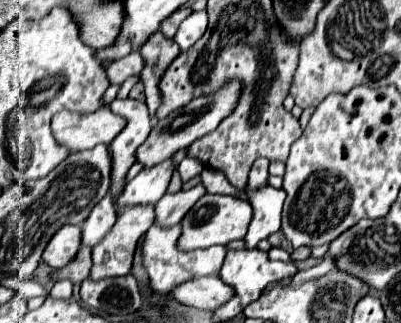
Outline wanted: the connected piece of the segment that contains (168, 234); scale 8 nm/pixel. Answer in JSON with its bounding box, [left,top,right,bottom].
[143,225,227,295]

